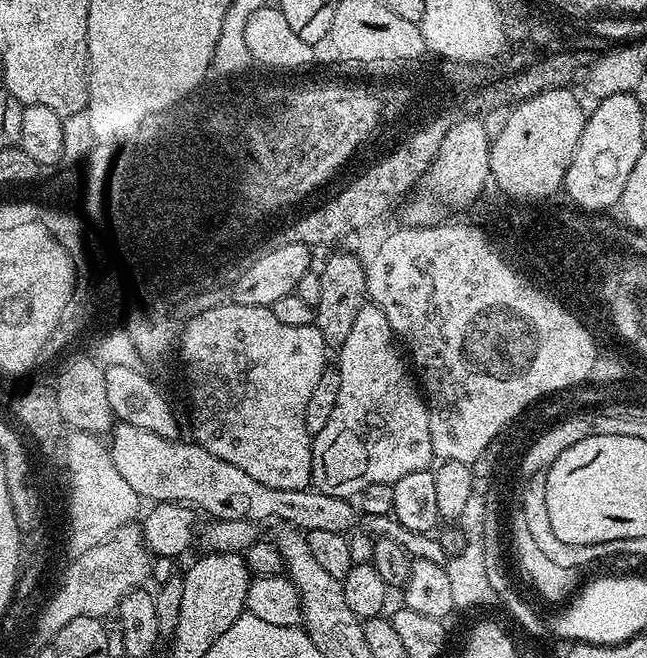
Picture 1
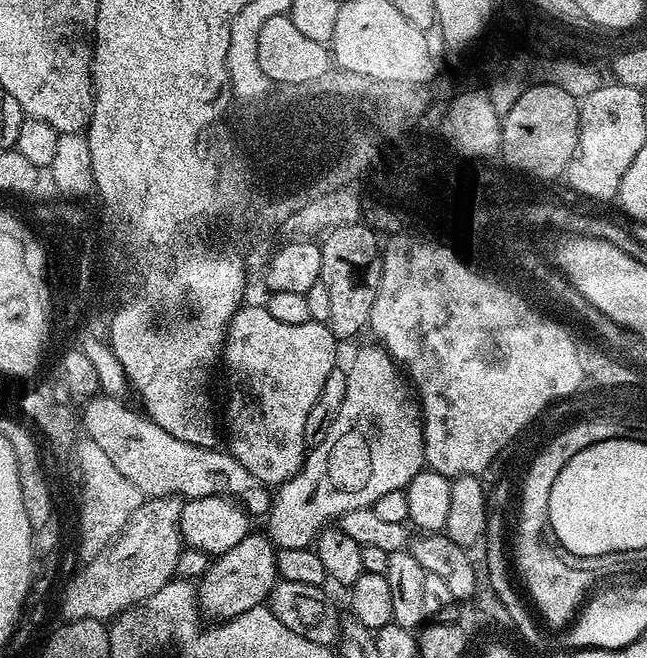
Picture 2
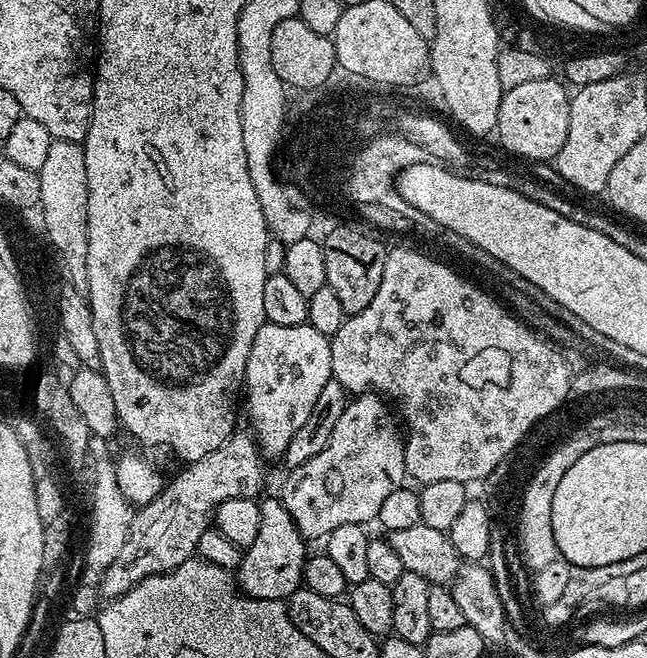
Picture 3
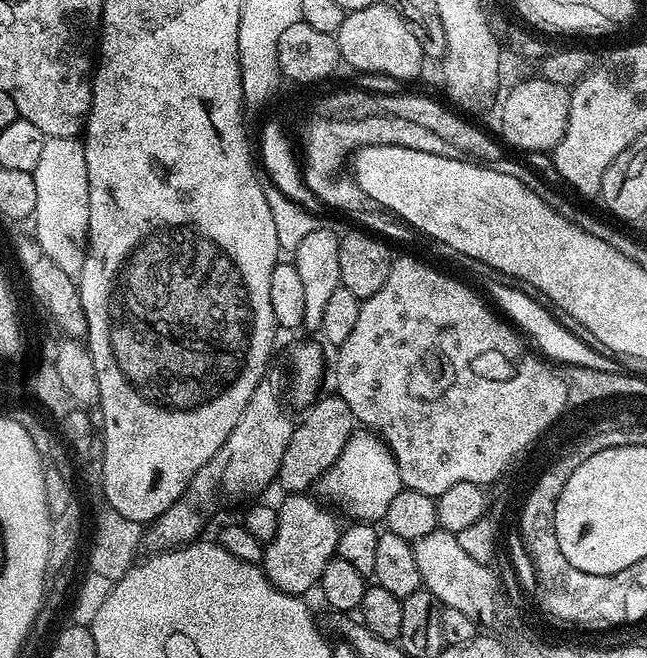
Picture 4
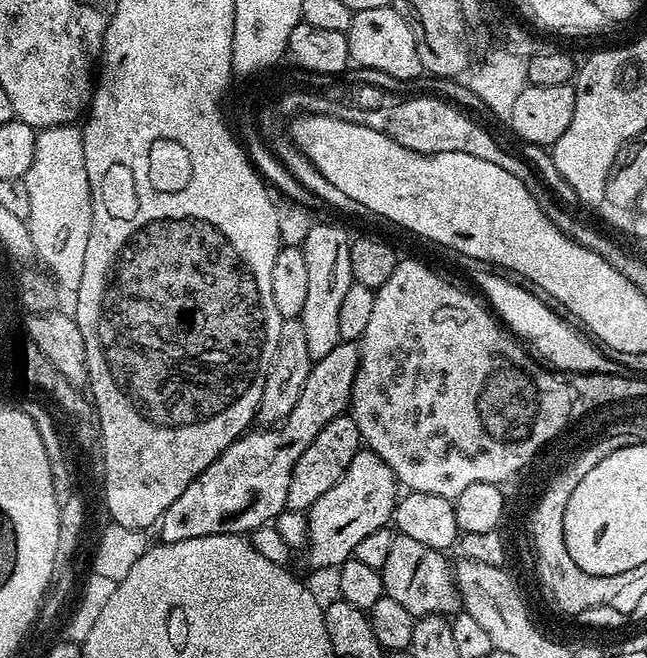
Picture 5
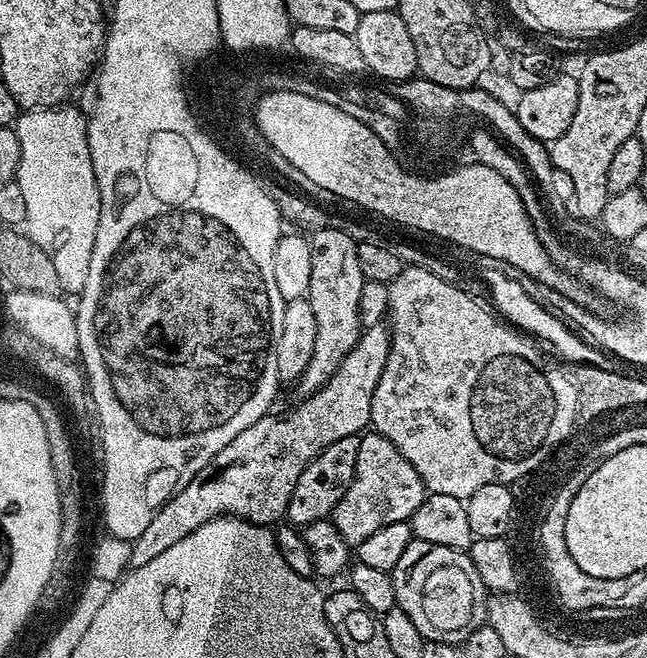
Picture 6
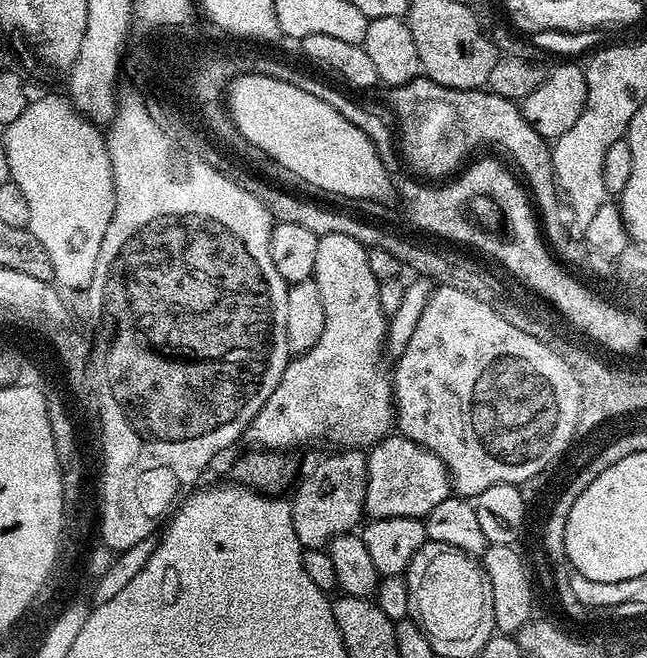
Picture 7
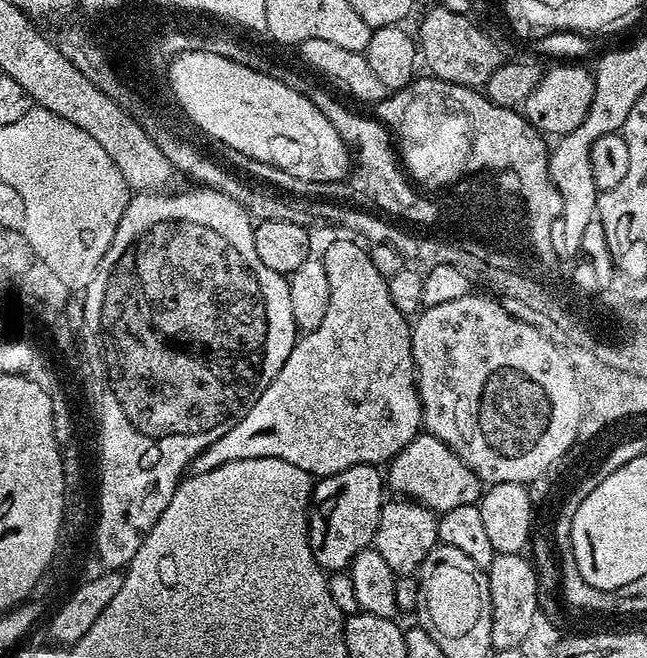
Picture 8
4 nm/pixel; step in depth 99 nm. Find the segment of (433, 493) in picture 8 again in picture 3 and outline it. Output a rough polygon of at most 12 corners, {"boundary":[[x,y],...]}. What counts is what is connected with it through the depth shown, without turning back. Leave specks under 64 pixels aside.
{"boundary":[[275,495],[243,553],[238,587],[284,602],[304,584],[306,539]]}

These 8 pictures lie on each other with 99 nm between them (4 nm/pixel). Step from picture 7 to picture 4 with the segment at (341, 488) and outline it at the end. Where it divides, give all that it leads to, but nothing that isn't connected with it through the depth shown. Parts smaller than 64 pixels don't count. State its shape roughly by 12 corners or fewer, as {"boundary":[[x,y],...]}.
{"boundary":[[339,394],[293,427],[278,484],[307,493],[357,427]]}

